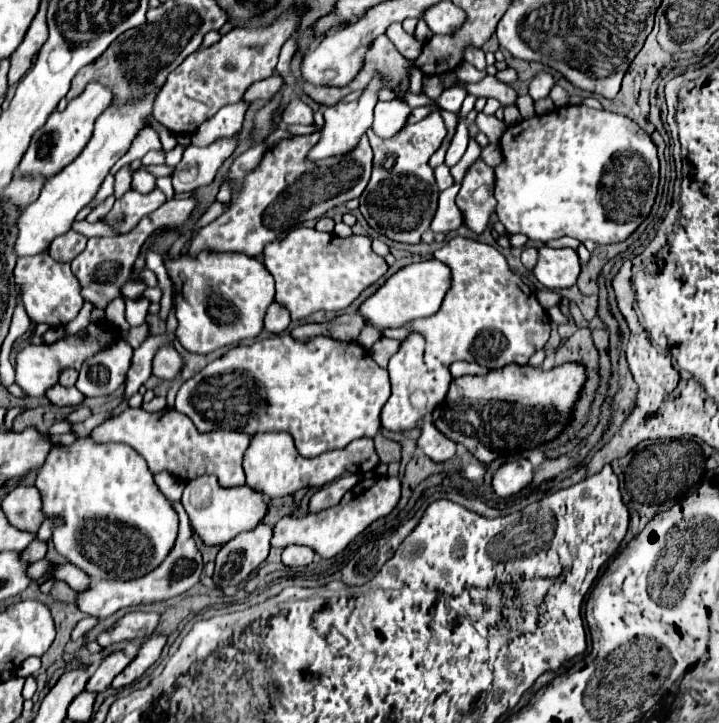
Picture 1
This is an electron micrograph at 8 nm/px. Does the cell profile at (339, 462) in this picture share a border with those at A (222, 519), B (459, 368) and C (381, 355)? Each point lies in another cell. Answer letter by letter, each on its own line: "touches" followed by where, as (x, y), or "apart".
A: touches (258, 490)
B: apart
C: apart

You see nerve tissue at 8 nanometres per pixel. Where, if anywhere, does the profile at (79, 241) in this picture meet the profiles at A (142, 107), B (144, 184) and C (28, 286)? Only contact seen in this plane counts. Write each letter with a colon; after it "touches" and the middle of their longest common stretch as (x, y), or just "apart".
A: touches (58, 237)
B: apart
C: touches (56, 259)

